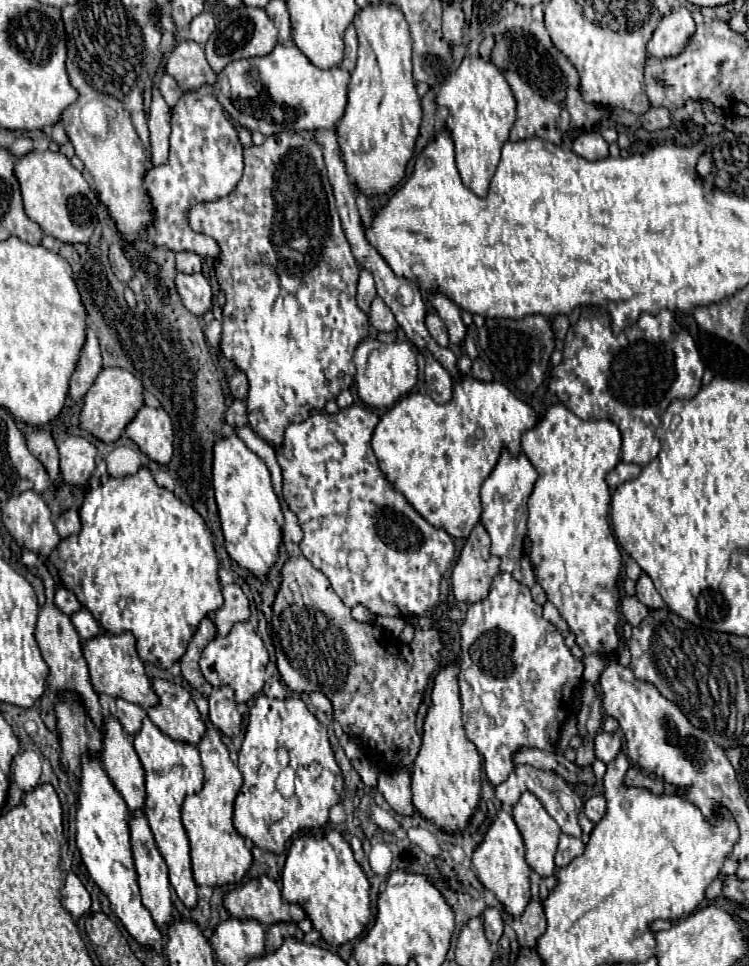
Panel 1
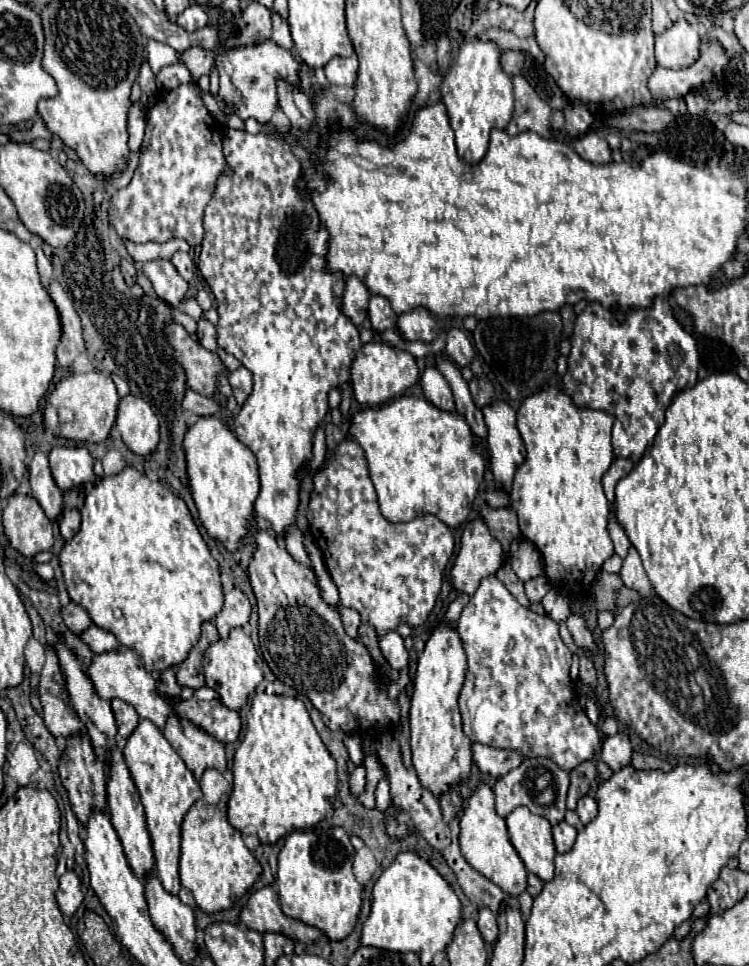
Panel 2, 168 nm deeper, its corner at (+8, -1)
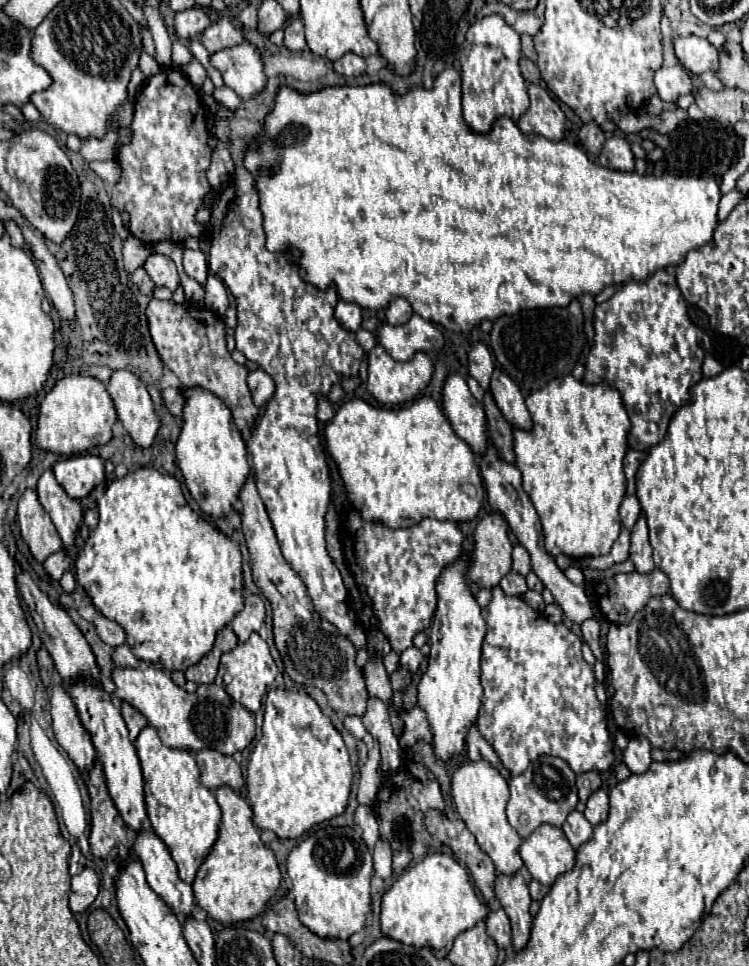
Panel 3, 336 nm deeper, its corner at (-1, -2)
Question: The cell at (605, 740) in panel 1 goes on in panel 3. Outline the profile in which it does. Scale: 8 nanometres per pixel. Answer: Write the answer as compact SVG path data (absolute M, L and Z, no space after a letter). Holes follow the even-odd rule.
M636 736L628 742L628 748L624 750L624 762L630 768L630 772L634 774L644 774L650 764L652 764L652 756L650 756L652 748L646 736Z

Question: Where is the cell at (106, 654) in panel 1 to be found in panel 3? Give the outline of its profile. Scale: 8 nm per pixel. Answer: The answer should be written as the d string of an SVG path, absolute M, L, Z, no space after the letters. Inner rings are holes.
M146 662L134 670L116 668L112 678L116 684L114 694L140 710L150 726L158 730L162 744L168 748L182 748L190 752L212 748L220 754L230 756L234 752L242 752L254 738L256 724L252 714L242 704L234 702L226 690L216 684L200 684L196 692L190 694L184 688L176 686L160 668L154 668Z

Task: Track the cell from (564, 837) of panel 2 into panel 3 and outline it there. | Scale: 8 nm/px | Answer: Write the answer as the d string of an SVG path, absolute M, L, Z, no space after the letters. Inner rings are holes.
M574 810L574 812L566 818L566 822L564 822L562 830L564 830L566 838L570 840L572 848L578 848L578 846L582 846L584 842L588 842L588 840L592 838L594 826L584 818L584 814L582 814L582 812Z

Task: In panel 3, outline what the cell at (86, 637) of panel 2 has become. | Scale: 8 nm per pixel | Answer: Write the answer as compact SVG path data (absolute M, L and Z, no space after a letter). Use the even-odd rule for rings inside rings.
M122 644L118 648L114 648L114 660L118 666L126 666L126 668L134 668L140 666L140 660L130 652L128 644Z

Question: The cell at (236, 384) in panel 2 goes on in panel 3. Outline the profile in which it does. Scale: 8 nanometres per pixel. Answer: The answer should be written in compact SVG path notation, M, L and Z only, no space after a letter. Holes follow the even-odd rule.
M254 370L248 374L248 386L252 392L252 398L258 408L264 408L266 402L274 396L274 380L264 370Z

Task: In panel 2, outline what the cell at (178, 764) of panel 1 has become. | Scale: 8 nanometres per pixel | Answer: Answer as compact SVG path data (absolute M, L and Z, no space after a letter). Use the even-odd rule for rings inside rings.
M141 719L133 735L127 739L123 749L125 763L131 771L135 787L141 795L145 807L147 829L151 835L151 845L155 853L155 873L161 879L163 887L177 895L181 889L179 883L179 845L181 845L181 821L187 809L201 797L201 789L185 761L171 749L161 729L149 719Z

